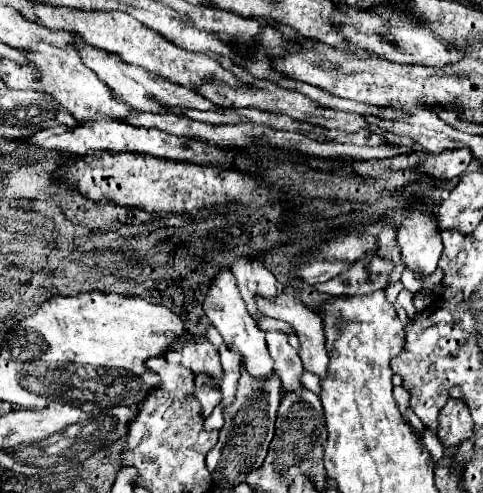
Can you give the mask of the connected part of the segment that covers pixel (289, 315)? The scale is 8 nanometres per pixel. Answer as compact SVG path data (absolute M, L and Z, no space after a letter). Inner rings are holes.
M276 294L272 300L264 296L256 296L256 306L264 316L288 322L298 340L300 340L300 360L304 362L304 368L324 378L328 370L328 354L324 348L324 330L322 330L322 318L306 308L300 300L296 300L290 294Z

